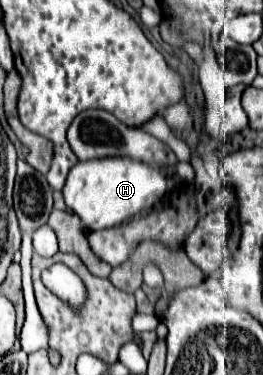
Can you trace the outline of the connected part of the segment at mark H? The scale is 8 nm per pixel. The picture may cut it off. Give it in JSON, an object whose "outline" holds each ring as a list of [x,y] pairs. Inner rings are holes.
{"outline":[[[127,157],[113,159],[91,159],[79,161],[67,177],[63,187],[65,203],[75,211],[83,225],[89,229],[107,229],[117,227],[129,221],[133,215],[157,203],[167,191],[167,177],[145,163],[137,163]]]}

